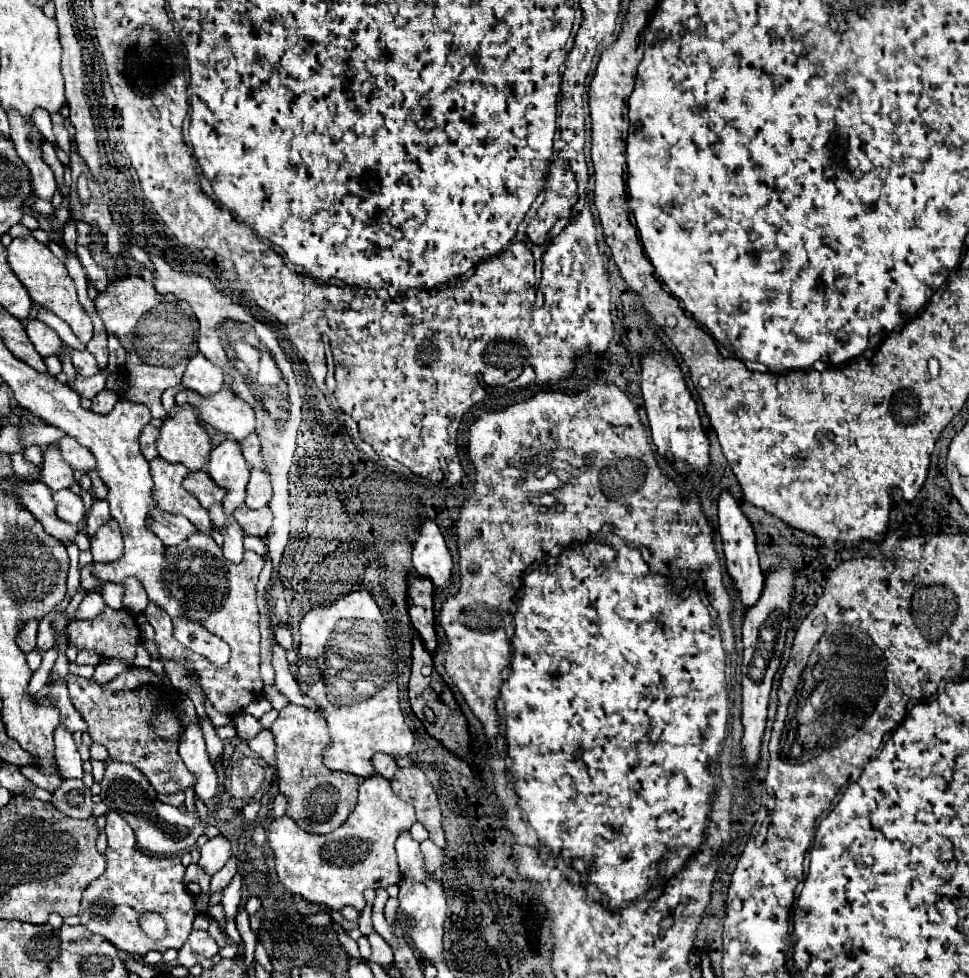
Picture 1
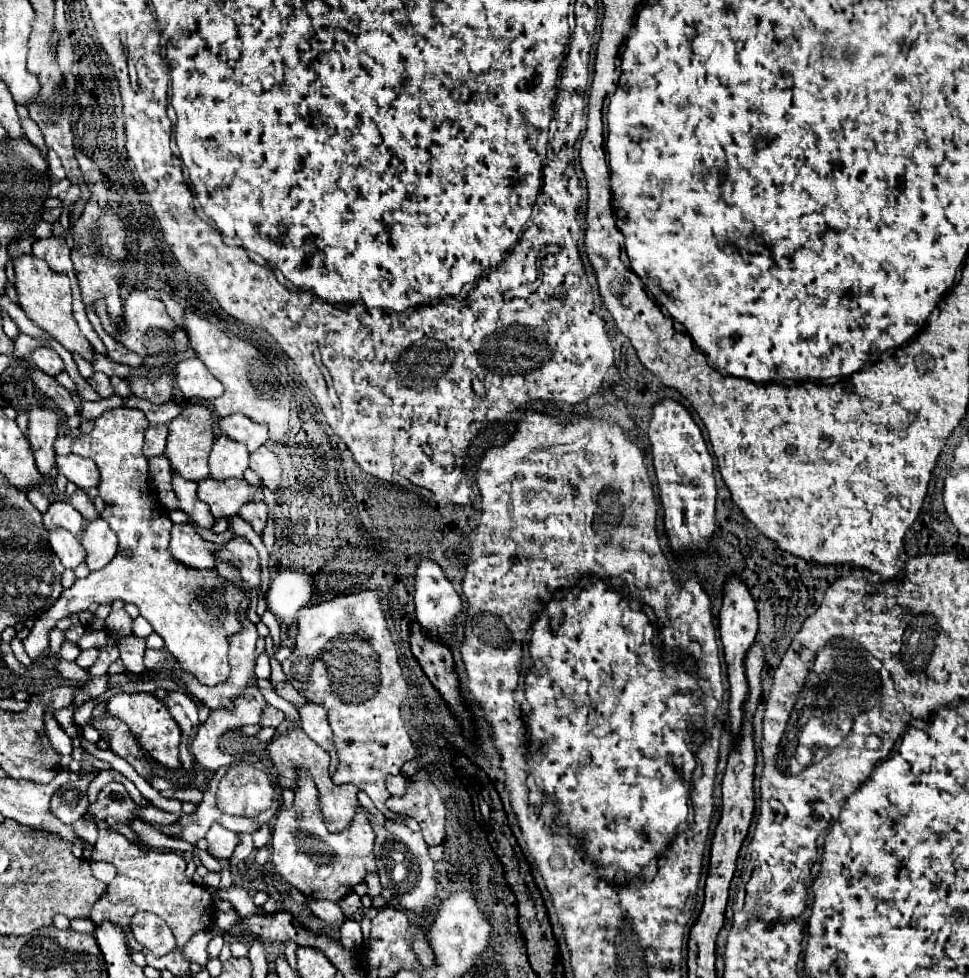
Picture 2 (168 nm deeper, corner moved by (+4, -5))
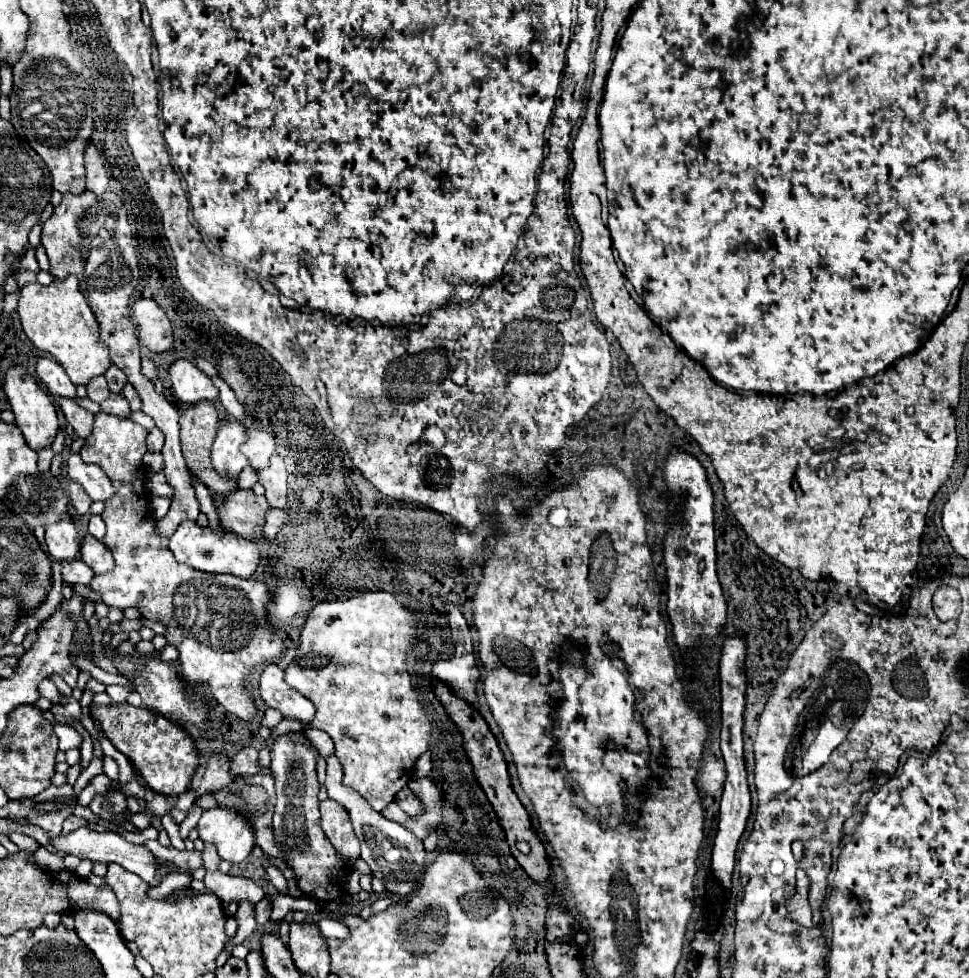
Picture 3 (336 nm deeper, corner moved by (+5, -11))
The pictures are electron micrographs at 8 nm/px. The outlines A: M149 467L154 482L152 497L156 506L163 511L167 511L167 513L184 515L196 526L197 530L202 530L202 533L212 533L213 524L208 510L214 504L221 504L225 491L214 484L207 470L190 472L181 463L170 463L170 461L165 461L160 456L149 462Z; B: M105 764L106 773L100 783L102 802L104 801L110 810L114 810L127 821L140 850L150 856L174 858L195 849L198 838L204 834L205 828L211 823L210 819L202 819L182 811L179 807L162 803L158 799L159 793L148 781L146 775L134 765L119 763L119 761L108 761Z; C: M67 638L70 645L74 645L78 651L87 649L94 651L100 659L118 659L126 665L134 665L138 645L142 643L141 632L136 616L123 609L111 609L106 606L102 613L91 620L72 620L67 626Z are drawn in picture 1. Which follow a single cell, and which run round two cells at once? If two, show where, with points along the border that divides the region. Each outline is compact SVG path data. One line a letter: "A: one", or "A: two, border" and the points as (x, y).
A: two, border (190, 472), (181, 484), (207, 510)
B: one
C: one

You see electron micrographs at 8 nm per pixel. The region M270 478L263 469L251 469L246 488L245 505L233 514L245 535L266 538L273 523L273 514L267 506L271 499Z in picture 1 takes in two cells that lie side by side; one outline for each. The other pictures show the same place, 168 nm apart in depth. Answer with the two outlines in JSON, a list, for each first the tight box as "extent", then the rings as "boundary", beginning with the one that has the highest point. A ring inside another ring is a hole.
[{"extent":[246,469,272,510],"boundary":[[[251,469],[246,488],[246,507],[252,510],[263,509],[267,507],[271,495],[272,487],[268,475],[263,469]]]},{"extent":[233,504,273,538],"boundary":[[[245,504],[237,509],[233,517],[245,535],[250,535],[250,537],[266,538],[273,523],[273,514],[268,506],[263,509],[252,510]]]}]

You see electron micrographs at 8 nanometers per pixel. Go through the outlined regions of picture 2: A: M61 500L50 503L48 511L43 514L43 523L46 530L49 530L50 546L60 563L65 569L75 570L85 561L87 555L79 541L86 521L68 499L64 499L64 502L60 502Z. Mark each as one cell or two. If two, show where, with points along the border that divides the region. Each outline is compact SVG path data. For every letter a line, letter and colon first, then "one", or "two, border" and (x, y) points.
A: two, border (49, 531), (60, 528), (79, 536)

